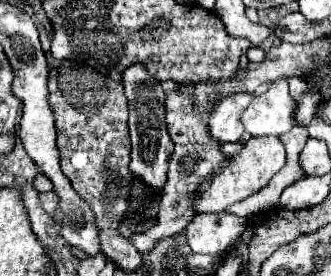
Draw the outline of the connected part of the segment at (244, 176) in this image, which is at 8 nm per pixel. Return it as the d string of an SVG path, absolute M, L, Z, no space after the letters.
M254 136L246 142L244 150L230 158L230 168L224 168L222 172L216 172L214 178L208 184L202 184L202 196L198 200L196 212L222 212L230 204L244 200L246 196L258 192L264 188L270 178L284 166L286 162L286 150L280 138L276 136Z

